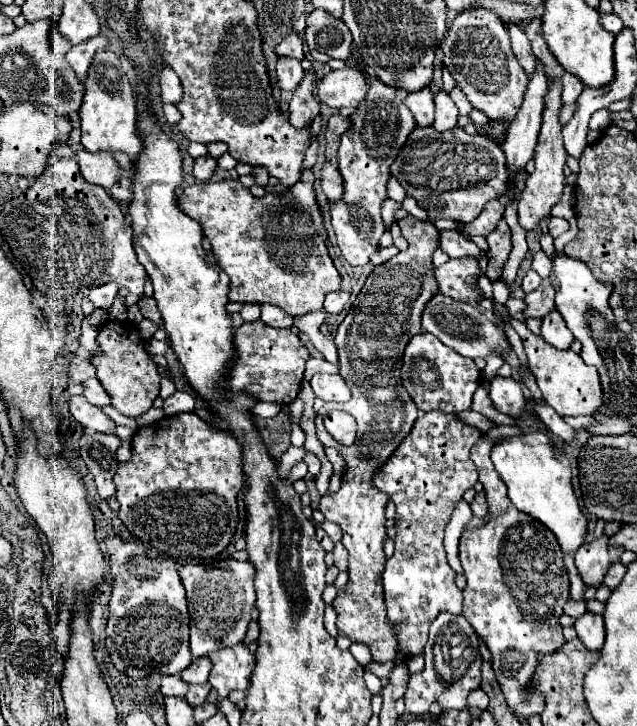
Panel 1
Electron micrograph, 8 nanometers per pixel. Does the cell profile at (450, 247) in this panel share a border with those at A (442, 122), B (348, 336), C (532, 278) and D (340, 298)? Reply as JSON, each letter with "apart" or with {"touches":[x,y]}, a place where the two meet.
{"A":"apart","B":{"touches":[437,239]},"C":"apart","D":"apart"}

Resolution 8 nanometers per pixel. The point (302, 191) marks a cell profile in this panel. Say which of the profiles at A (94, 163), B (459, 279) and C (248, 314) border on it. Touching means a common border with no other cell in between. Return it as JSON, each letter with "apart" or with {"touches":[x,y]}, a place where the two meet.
{"A":"apart","B":"apart","C":{"touches":[251,303]}}

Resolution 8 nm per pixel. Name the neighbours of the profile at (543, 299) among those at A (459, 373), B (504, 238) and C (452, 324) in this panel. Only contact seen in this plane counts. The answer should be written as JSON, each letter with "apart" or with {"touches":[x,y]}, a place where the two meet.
{"A":"apart","B":"apart","C":"apart"}

